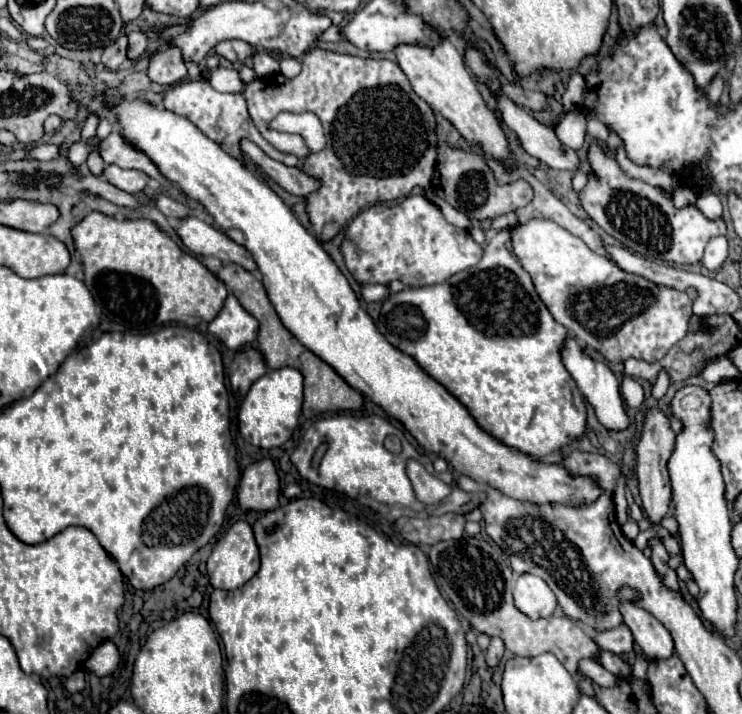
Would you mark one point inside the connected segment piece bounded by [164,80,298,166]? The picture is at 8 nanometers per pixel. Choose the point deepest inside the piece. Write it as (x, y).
(224, 118)

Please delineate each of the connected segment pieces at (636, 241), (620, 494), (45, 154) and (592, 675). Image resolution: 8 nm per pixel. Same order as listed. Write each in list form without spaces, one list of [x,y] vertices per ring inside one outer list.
[[[592,144],[590,148],[590,172],[592,176],[580,192],[582,208],[606,234],[648,260],[676,262],[682,266],[698,264],[704,256],[708,240],[726,234],[724,220],[708,220],[696,206],[676,210],[672,200],[666,198],[660,188],[628,178],[620,170],[618,162],[606,156],[598,144]]]
[[[621,475],[618,480],[616,492],[614,490],[613,493],[616,521],[619,525],[624,523],[624,517],[628,517],[628,503],[625,497],[626,480],[626,477]]]
[[[38,144],[28,154],[28,158],[38,158],[38,160],[52,160],[56,156],[58,156],[58,148],[52,144]]]
[[[584,658],[578,662],[578,670],[588,676],[592,682],[600,684],[600,686],[614,686],[616,684],[616,676],[612,672],[608,672],[606,668],[602,668],[596,660]]]

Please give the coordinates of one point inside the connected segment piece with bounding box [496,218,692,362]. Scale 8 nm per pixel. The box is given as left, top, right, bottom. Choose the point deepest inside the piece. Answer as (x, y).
(621, 315)

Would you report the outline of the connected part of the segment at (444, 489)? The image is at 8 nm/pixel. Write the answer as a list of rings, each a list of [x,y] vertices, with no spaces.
[[[408,460],[406,462],[406,474],[408,474],[408,478],[414,486],[414,492],[416,492],[418,500],[424,502],[424,504],[438,504],[452,490],[442,480],[428,474],[418,460]]]

